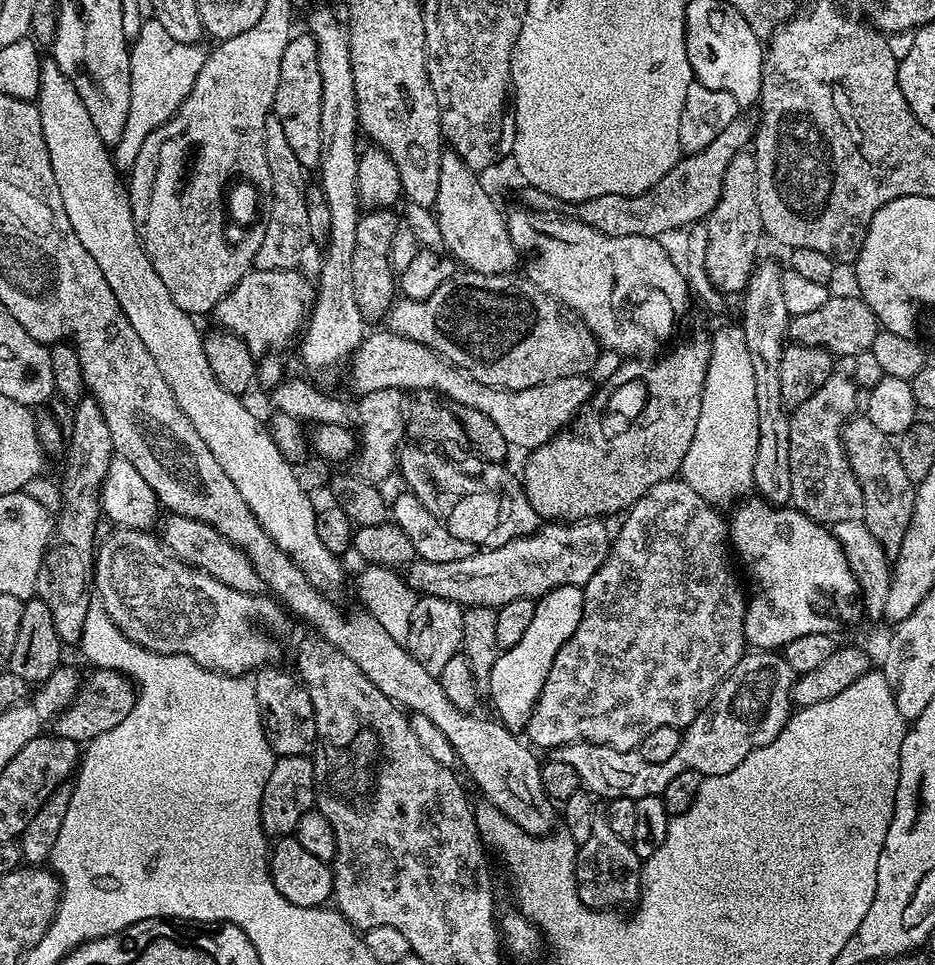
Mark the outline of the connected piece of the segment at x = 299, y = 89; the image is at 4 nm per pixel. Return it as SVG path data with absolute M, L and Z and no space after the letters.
M293 35L292 41L286 46L282 54L282 70L272 107L278 122L282 122L286 142L290 142L290 150L294 150L298 162L302 162L306 170L319 169L322 162L322 73L318 70L318 46L313 36Z

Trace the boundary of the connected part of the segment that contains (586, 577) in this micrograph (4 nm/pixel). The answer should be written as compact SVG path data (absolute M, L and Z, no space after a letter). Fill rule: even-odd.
M603 519L579 522L548 522L531 536L511 540L497 548L477 550L473 556L454 562L415 559L406 568L408 584L420 596L449 600L469 609L498 609L518 598L531 600L567 584L586 585L606 562L610 532Z

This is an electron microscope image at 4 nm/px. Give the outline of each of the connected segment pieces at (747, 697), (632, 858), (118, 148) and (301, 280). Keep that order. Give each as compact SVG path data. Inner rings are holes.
M752 650L740 659L738 666L734 666L732 673L721 682L706 710L702 710L702 714L698 714L698 718L694 718L694 722L690 722L687 728L683 729L678 751L671 756L670 762L646 762L646 758L642 758L639 751L614 750L609 744L565 744L559 749L558 758L566 762L566 766L574 766L574 774L578 774L581 785L591 792L593 797L604 796L605 801L614 798L638 801L647 796L661 795L670 783L670 778L682 774L682 770L694 770L699 772L701 777L730 774L730 770L734 770L734 766L742 763L754 749L766 746L774 742L774 738L778 738L794 708L790 695L793 683L793 673L783 655L772 650Z
M602 814L594 818L590 838L576 849L576 893L587 908L620 910L623 904L635 905L640 898L640 870L642 862L629 841L618 838Z
M155 18L145 19L142 34L135 37L130 48L130 114L126 114L126 130L122 130L122 138L111 149L110 155L115 163L116 171L127 174L136 168L138 154L142 154L142 146L146 138L154 130L158 130L182 106L182 102L190 94L194 82L204 65L205 49L200 49L199 43L187 44L178 42L178 38L170 38L166 34L166 26L159 24Z
M255 268L244 276L216 304L214 317L225 331L242 338L255 356L266 356L284 347L307 323L316 295L312 282L308 282L297 269L286 271L258 271Z

